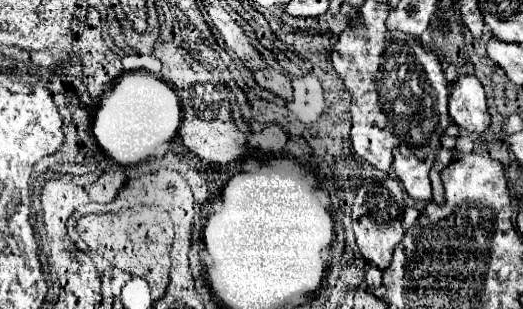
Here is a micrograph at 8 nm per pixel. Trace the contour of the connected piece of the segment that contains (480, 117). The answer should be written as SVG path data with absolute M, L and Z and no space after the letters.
M474 74L460 76L450 86L448 112L450 112L450 118L460 128L472 134L482 134L490 126L490 114L486 110L484 88Z

